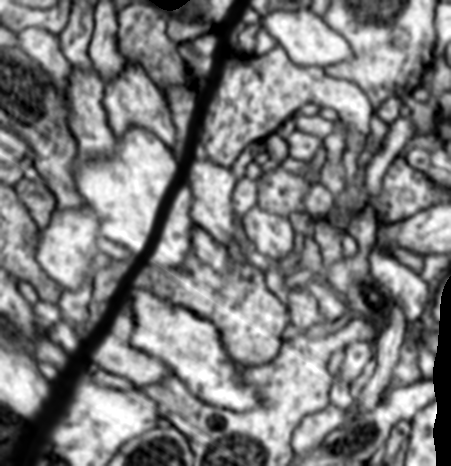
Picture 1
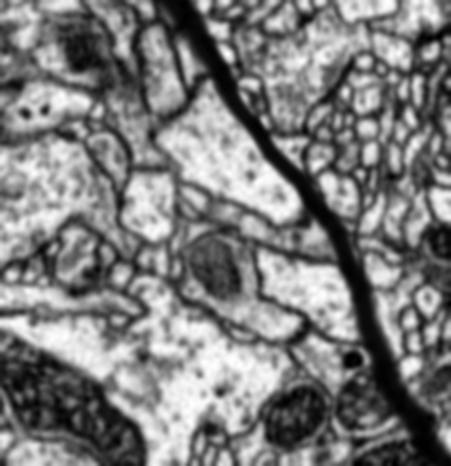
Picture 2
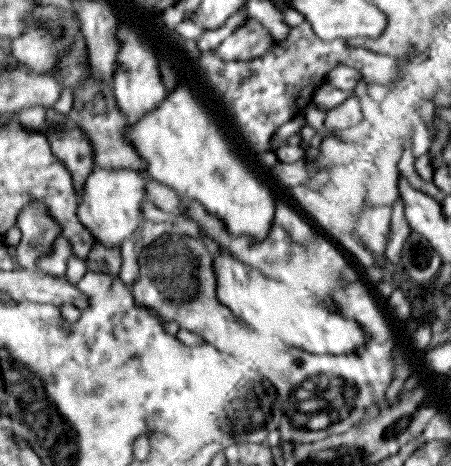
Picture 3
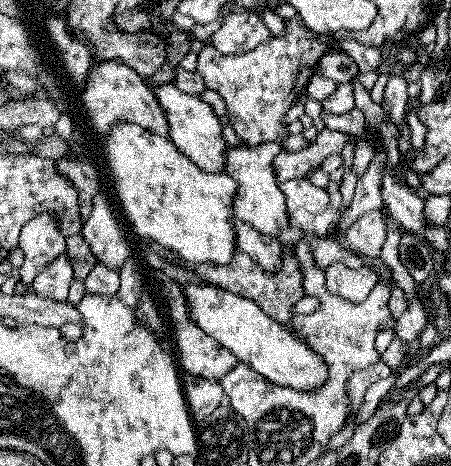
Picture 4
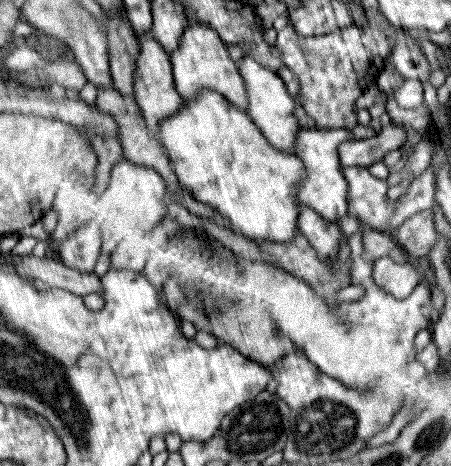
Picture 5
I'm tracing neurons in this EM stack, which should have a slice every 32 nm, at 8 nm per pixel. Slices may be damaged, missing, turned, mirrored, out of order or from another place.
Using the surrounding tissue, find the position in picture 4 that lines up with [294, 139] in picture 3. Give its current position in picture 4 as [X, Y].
[292, 129]

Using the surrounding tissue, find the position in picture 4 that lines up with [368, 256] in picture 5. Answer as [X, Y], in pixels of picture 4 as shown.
[316, 266]

